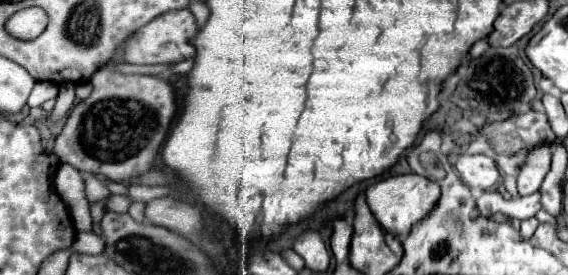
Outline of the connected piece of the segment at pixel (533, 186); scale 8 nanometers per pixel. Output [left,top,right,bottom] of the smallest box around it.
[517,143,551,195]

